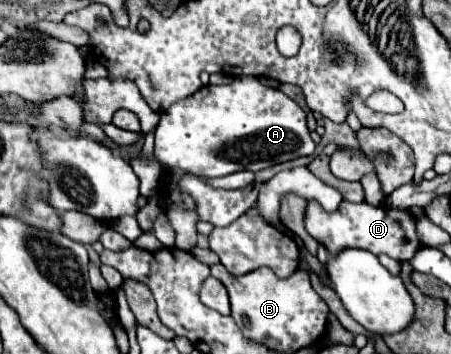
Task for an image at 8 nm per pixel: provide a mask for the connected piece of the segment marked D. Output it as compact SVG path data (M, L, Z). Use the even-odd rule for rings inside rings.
M308 202L306 208L306 230L310 236L322 244L330 256L336 256L336 252L344 252L344 248L360 248L368 250L374 256L386 254L398 262L404 262L410 258L422 242L416 236L416 218L408 210L396 210L390 206L368 206L366 202L354 204L354 202L342 202L340 208L332 214L328 214L318 202Z

